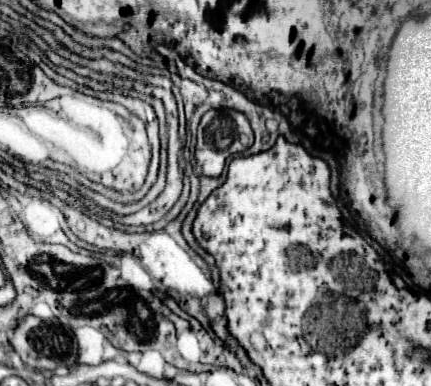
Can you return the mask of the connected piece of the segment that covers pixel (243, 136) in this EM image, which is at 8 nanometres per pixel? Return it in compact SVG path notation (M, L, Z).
M211 109L203 115L197 129L197 149L195 159L203 169L205 177L219 177L223 173L225 161L253 145L253 131L249 119L235 109Z

